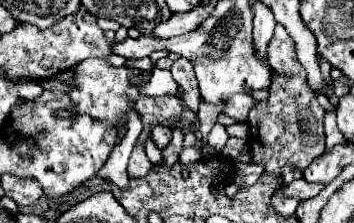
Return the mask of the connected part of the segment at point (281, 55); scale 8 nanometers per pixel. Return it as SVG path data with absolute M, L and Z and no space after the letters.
M281 24L275 26L275 34L267 46L267 56L273 70L273 80L269 86L269 98L265 102L255 102L249 110L249 142L253 164L263 164L265 172L279 176L285 164L305 170L325 152L325 110L317 102L317 92L307 84L307 72L303 72L303 66L295 60L295 42L287 36Z

